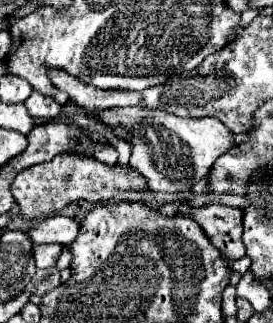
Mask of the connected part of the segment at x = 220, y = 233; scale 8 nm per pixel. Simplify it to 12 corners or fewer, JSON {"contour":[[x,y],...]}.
{"contour":[[228,205],[186,207],[230,261],[246,255],[242,211]]}

